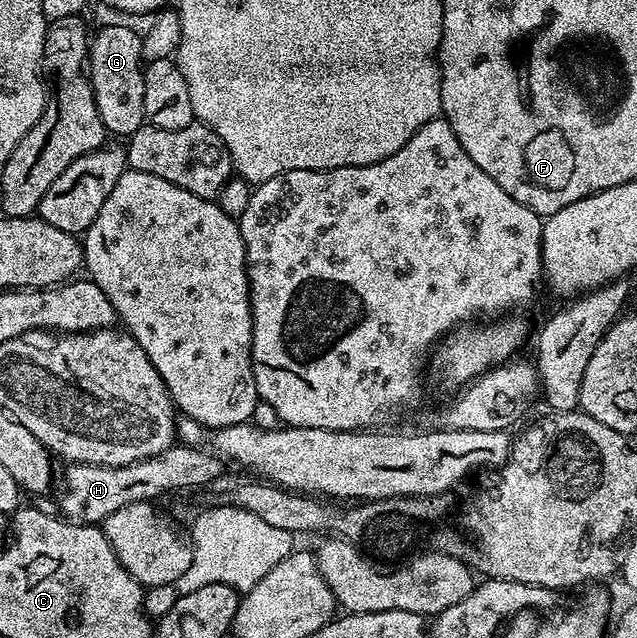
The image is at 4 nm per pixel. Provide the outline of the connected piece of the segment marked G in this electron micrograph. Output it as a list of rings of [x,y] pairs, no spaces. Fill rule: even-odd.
[[[105,26],[89,39],[87,59],[89,83],[95,92],[99,118],[110,135],[128,136],[146,125],[143,108],[145,72],[141,57],[141,34],[129,26]]]

